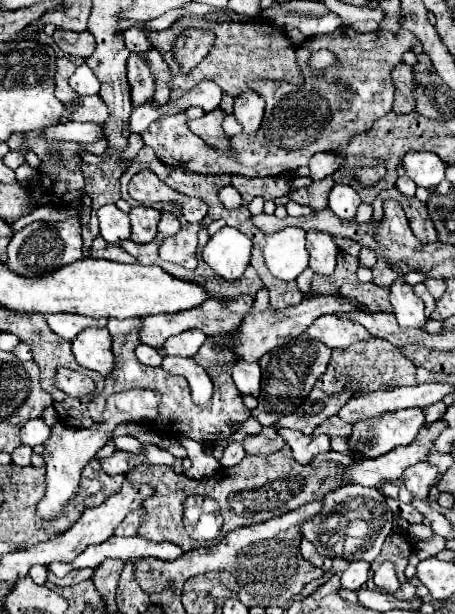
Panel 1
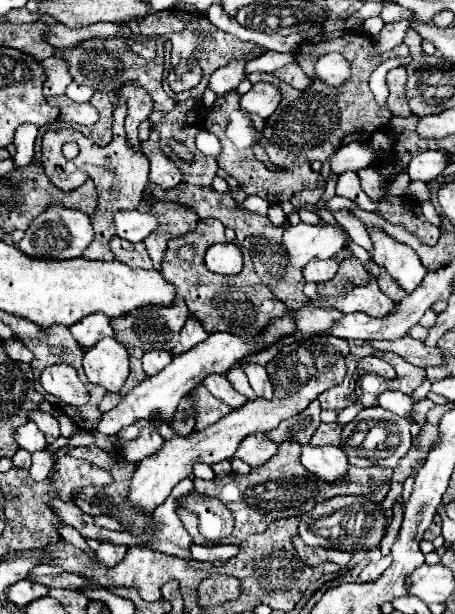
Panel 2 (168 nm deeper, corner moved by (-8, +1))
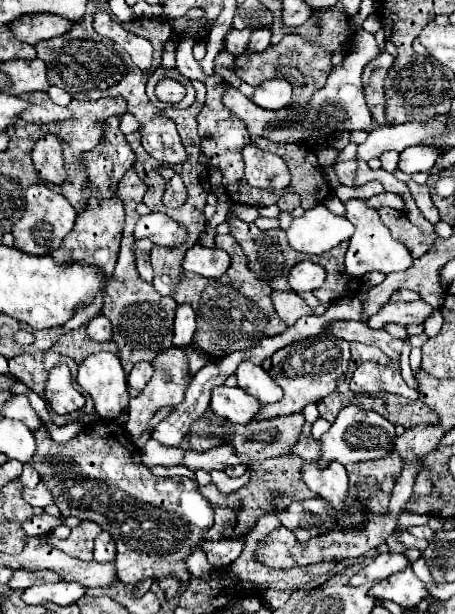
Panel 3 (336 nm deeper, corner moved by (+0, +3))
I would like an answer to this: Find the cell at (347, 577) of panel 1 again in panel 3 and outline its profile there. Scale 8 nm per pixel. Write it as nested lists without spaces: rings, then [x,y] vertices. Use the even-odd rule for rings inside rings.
[[[378,554],[370,564],[366,564],[358,574],[354,574],[350,578],[350,584],[358,586],[358,584],[368,582],[368,580],[388,578],[390,574],[402,570],[406,564],[410,566],[410,562],[404,554]]]

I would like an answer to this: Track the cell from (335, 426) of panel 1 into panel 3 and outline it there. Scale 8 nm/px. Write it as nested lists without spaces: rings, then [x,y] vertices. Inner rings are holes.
[[[306,422],[302,426],[302,434],[300,434],[296,446],[292,448],[292,452],[300,454],[304,460],[316,460],[316,456],[320,456],[320,440],[312,440],[310,430],[312,430],[312,424]]]

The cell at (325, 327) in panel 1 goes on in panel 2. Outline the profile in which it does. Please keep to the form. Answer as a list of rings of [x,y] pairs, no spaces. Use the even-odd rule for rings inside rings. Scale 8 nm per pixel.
[[[306,302],[302,308],[298,308],[294,312],[296,330],[300,330],[300,332],[316,332],[316,334],[324,334],[326,330],[330,330],[332,324],[340,316],[342,316],[340,310],[318,308],[318,306],[312,306],[312,302]]]

